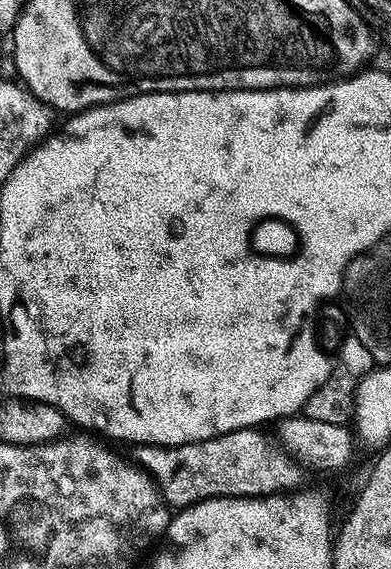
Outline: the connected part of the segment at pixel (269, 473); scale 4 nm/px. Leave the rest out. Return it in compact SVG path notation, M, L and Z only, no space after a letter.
M258 428L233 430L208 440L189 442L179 446L143 446L137 447L136 460L154 479L163 498L171 507L181 508L203 502L209 498L262 498L265 494L290 492L299 485L303 471L275 441L265 438Z

